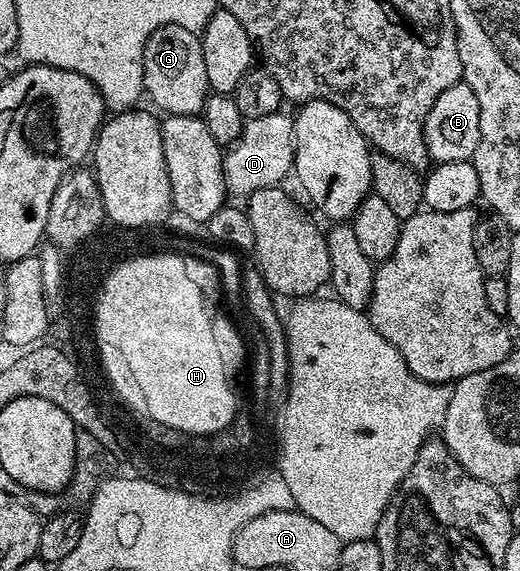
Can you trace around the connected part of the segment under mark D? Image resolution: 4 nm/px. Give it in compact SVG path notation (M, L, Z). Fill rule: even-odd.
M278 111L244 123L239 137L223 154L223 173L228 193L246 198L259 189L278 187L294 169L294 117Z

